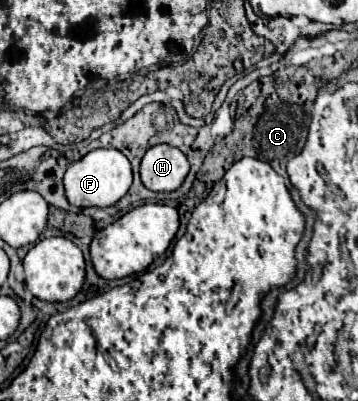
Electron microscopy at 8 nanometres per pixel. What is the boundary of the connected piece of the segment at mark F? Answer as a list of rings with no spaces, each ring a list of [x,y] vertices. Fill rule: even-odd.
[[[96,148],[90,150],[86,156],[80,160],[72,162],[64,174],[64,188],[66,188],[66,198],[72,206],[78,208],[88,208],[88,206],[114,206],[130,188],[132,184],[132,168],[128,158],[116,150],[116,148]]]

